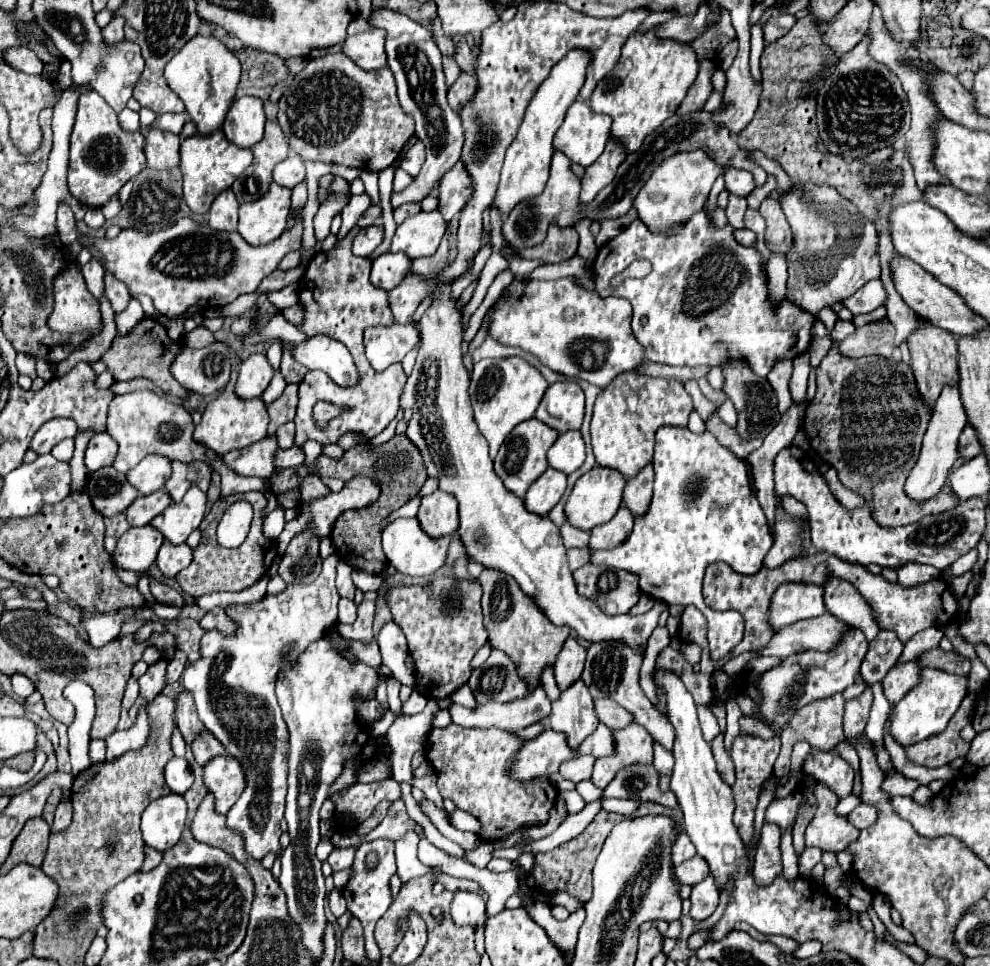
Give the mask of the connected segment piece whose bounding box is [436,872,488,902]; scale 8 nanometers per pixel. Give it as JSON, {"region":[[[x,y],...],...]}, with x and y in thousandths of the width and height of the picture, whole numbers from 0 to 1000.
{"region":[[[442,903],[440,905],[440,912],[449,916],[449,920],[460,923],[461,921],[473,921],[474,923],[483,923],[489,930],[489,933],[492,934],[493,927],[487,921],[486,917],[473,910],[463,910],[456,908],[449,904]]]}

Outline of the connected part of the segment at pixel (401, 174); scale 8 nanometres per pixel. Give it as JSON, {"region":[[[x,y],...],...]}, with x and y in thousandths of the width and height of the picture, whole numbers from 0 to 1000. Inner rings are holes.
{"region":[[[400,176],[400,182],[398,182],[398,199],[406,199],[410,193],[414,193],[418,188],[418,184],[414,180],[410,180],[408,176]]]}

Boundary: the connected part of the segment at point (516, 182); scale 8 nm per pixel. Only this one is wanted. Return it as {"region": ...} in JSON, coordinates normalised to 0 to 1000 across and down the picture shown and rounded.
{"region":[[[578,50],[564,66],[558,68],[556,79],[543,89],[541,97],[537,99],[537,106],[533,108],[531,118],[527,122],[525,135],[523,135],[519,147],[511,155],[503,199],[501,199],[501,205],[497,209],[501,215],[505,215],[509,226],[515,222],[515,217],[523,209],[539,205],[541,201],[545,201],[549,197],[554,180],[556,180],[556,166],[560,159],[558,143],[560,143],[562,135],[566,133],[566,128],[570,126],[574,110],[582,104],[596,66],[598,66],[598,54],[596,52]]]}

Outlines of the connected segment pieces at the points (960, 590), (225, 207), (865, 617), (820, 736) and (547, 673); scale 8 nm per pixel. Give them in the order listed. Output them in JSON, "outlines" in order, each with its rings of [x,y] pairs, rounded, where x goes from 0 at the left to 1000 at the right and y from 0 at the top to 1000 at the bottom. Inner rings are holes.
{"outlines":[[[[980,590],[980,592],[974,592],[972,596],[964,596],[964,598],[960,598],[960,609],[962,609],[962,613],[964,613],[964,617],[972,617],[974,613],[976,613],[976,609],[978,609],[978,605],[984,600],[984,592]]],[[[226,197],[214,209],[210,219],[210,234],[216,238],[238,238],[240,234],[240,207],[234,197]]],[[[838,598],[832,607],[832,625],[838,636],[871,652],[877,663],[881,663],[887,656],[889,650],[885,648],[881,629],[877,627],[877,623],[873,623],[873,617],[869,617],[867,611],[861,609],[859,602]]],[[[842,718],[824,727],[818,727],[816,731],[808,733],[802,743],[798,745],[798,752],[792,754],[790,758],[790,778],[782,791],[782,801],[789,805],[792,801],[796,801],[796,793],[798,793],[798,778],[800,772],[806,767],[815,767],[821,774],[835,777],[844,772],[848,766],[853,766],[853,756],[851,756],[851,747],[853,747],[853,723],[851,718]]],[[[554,689],[554,694],[549,694],[549,698],[545,700],[545,704],[549,706],[549,712],[552,712],[552,718],[556,725],[562,725],[564,723],[564,710],[562,710],[562,704],[560,704],[560,694]]]]}

